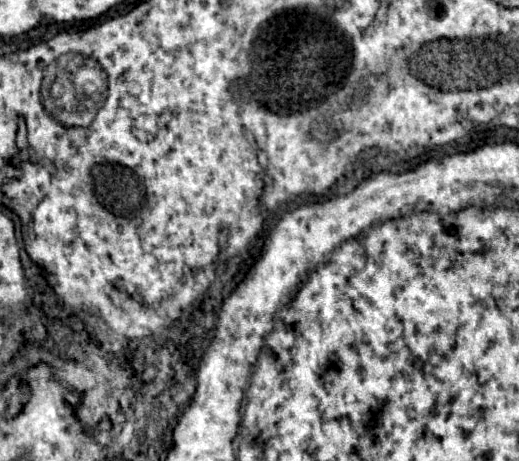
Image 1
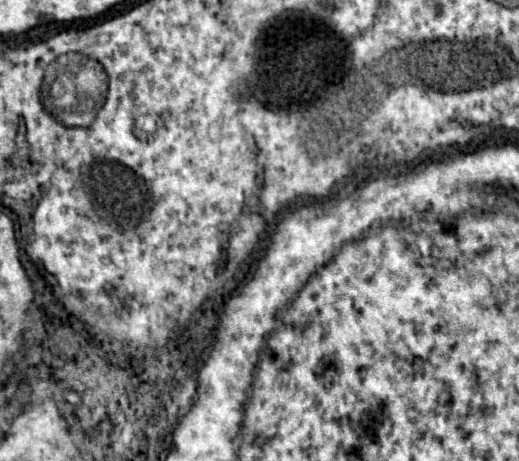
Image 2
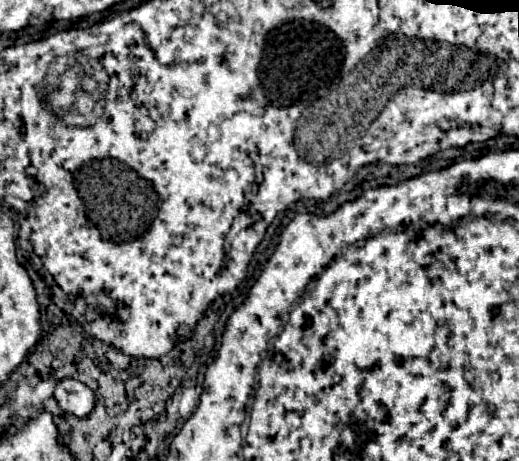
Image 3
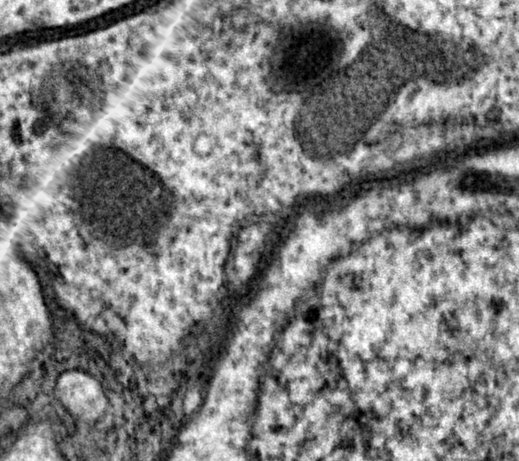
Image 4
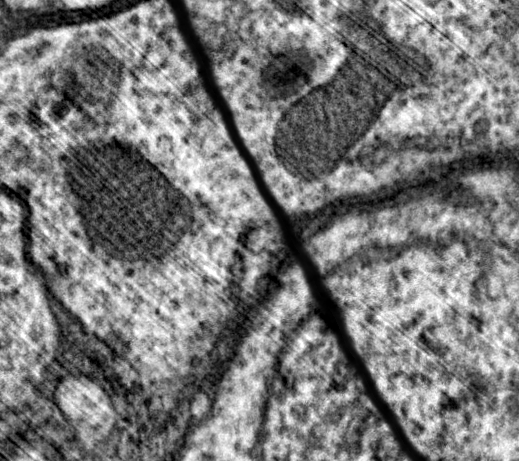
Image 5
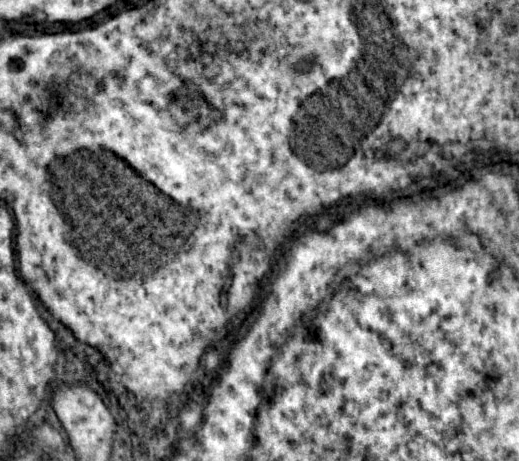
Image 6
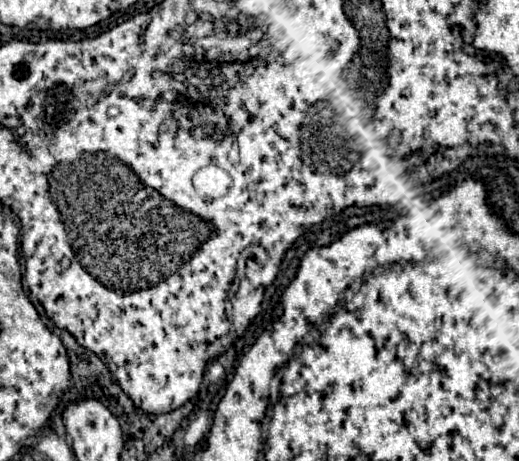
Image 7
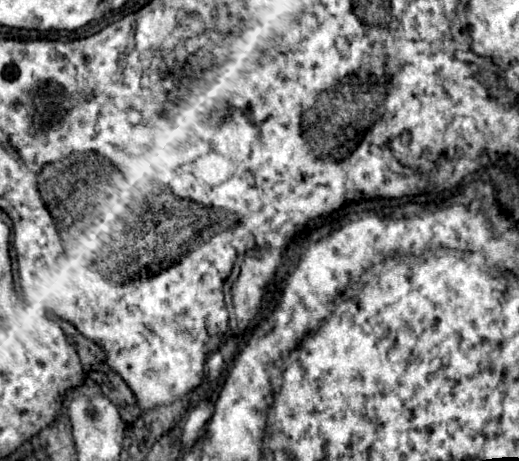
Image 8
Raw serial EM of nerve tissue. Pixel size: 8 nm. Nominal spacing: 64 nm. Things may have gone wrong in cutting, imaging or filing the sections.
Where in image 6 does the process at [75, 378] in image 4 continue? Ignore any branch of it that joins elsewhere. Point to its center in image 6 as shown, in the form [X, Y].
[90, 427]

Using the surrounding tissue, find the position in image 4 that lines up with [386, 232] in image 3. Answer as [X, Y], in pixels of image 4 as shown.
[390, 224]

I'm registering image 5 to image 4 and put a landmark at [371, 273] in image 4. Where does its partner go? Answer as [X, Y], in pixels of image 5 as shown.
[347, 293]

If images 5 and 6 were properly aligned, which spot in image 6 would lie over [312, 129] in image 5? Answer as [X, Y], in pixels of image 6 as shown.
[327, 120]

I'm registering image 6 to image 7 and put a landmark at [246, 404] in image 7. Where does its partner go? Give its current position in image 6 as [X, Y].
[241, 398]

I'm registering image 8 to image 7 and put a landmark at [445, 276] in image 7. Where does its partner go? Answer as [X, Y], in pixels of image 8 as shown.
[444, 265]

